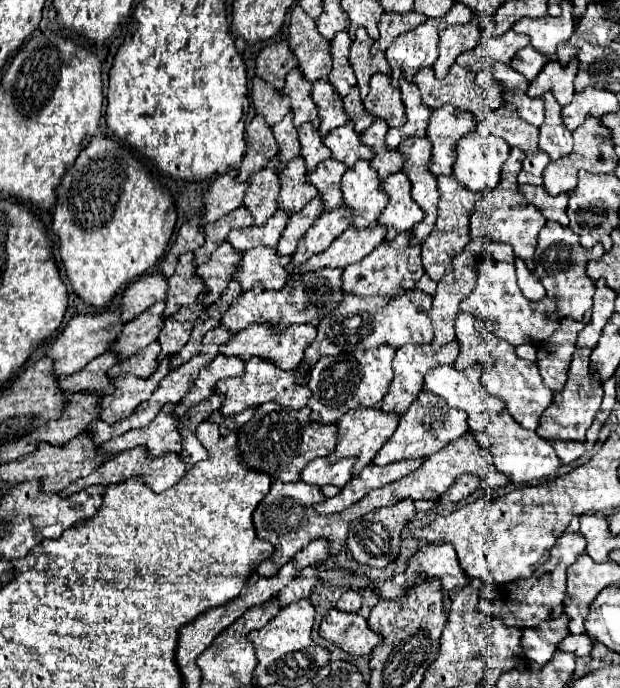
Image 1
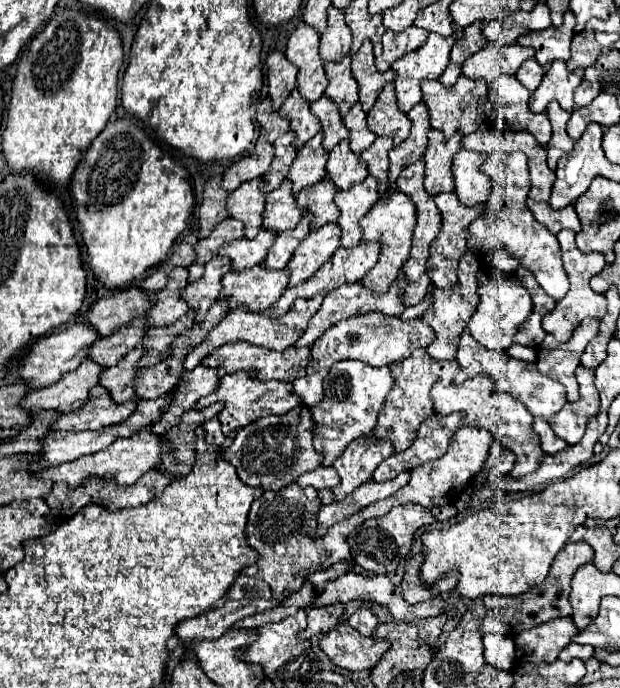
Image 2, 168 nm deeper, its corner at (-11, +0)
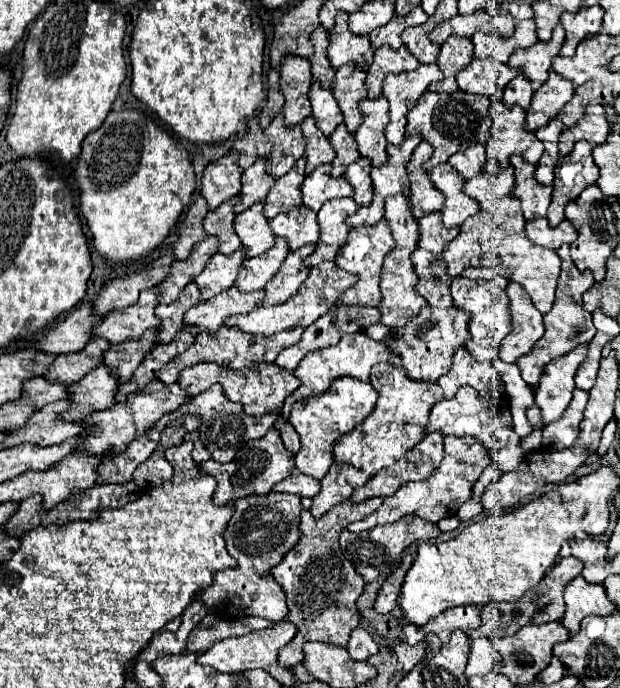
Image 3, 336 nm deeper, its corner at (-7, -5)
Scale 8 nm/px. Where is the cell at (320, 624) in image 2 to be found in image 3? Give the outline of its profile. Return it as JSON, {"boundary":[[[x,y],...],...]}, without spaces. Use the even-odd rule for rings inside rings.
{"boundary":[[[379,497],[367,499],[365,503],[353,505],[351,501],[343,501],[341,505],[331,507],[327,515],[321,519],[315,519],[309,511],[301,511],[299,519],[299,531],[301,537],[297,545],[285,555],[285,559],[271,569],[271,577],[283,587],[287,595],[287,607],[289,615],[287,621],[295,623],[297,633],[295,639],[277,655],[277,663],[283,669],[291,669],[301,661],[303,645],[307,641],[319,641],[327,645],[347,647],[351,631],[359,627],[359,613],[355,607],[357,597],[363,593],[363,577],[351,567],[351,563],[343,563],[339,557],[333,557],[333,551],[337,551],[337,539],[339,533],[355,521],[365,519],[381,505]],[[321,575],[321,581],[319,581]]]}

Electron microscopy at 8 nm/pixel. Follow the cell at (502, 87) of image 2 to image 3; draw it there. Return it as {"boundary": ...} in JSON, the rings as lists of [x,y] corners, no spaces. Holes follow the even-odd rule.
{"boundary":[[[503,103],[491,105],[491,131],[487,143],[487,163],[483,167],[485,173],[495,175],[509,165],[511,155],[523,157],[527,163],[537,165],[543,143],[529,131],[525,131],[525,111],[519,107],[507,109]]]}

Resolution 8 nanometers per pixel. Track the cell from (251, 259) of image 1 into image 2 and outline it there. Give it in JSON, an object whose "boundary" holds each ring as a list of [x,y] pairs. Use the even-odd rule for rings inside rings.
{"boundary":[[[263,262],[251,270],[231,270],[223,276],[219,298],[229,298],[229,310],[245,304],[259,312],[271,308],[287,288],[287,268],[267,270]]]}

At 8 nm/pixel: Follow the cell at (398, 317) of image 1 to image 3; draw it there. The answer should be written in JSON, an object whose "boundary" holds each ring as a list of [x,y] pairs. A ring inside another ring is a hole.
{"boundary":[[[353,333],[353,335],[343,335],[343,339],[333,347],[327,347],[323,351],[313,351],[311,355],[303,357],[299,367],[295,369],[295,377],[301,381],[301,385],[285,399],[281,415],[285,419],[289,419],[289,413],[291,413],[291,407],[293,407],[295,401],[301,401],[309,395],[325,391],[331,385],[331,381],[335,381],[339,377],[353,377],[353,379],[359,379],[359,381],[367,381],[369,373],[371,373],[371,367],[387,361],[387,357],[389,357],[387,351],[389,349],[383,343],[377,343],[377,341],[369,339],[365,333]]]}

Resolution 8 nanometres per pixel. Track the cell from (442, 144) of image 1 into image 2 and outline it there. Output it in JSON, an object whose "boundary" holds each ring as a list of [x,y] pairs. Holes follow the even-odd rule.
{"boundary":[[[431,130],[429,132],[429,146],[423,154],[423,160],[425,160],[425,188],[429,194],[437,196],[441,192],[449,192],[453,190],[453,178],[451,178],[451,158],[461,150],[461,140],[463,140],[463,134],[453,134],[451,138],[443,138],[443,132],[441,130]]]}

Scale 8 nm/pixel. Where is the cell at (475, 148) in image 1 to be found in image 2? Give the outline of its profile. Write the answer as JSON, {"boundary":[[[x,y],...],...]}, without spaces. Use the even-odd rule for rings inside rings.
{"boundary":[[[471,150],[463,152],[463,164],[459,160],[459,168],[457,168],[457,154],[453,158],[455,190],[465,206],[485,203],[491,194],[491,178],[481,172],[481,164],[483,160],[471,158]]]}

